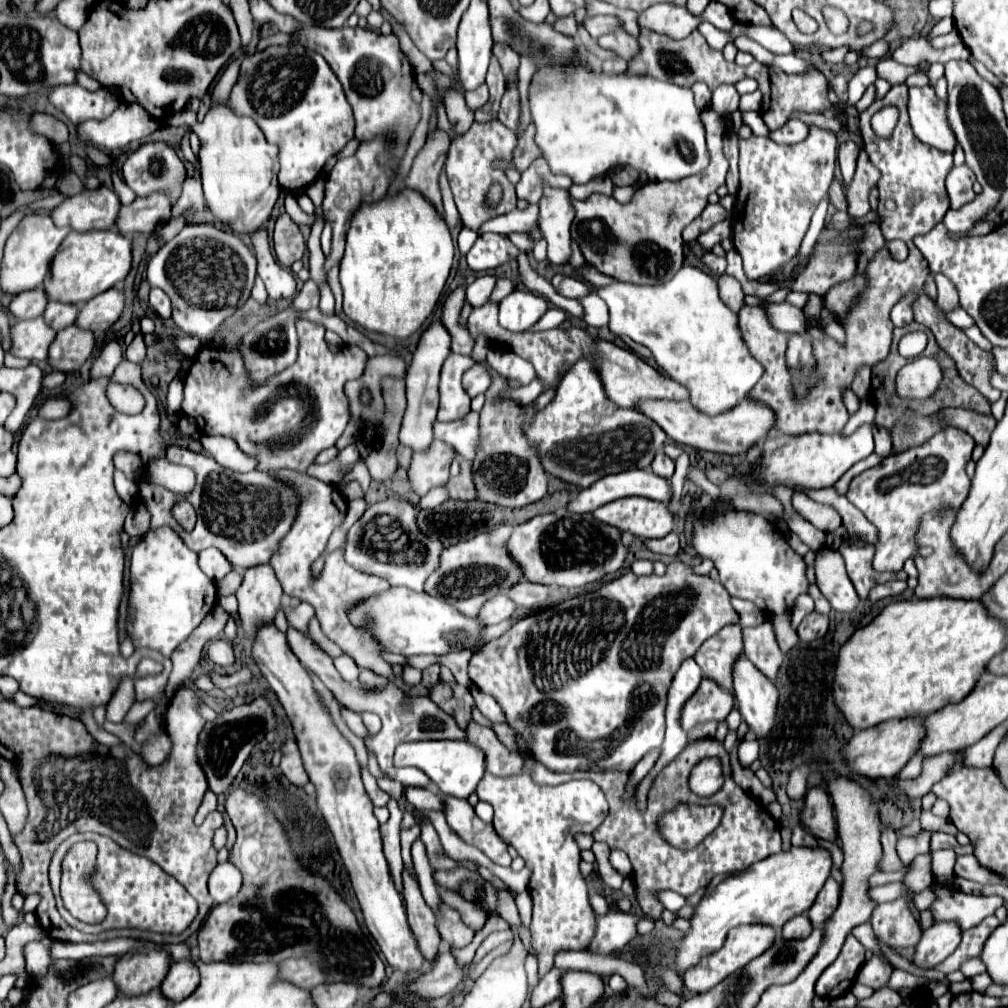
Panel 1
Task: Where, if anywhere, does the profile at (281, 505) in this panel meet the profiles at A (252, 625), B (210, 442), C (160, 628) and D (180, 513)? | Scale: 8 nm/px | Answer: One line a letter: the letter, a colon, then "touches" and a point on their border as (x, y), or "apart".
A: touches (255, 565)
B: touches (228, 467)
C: touches (177, 535)
D: touches (175, 518)

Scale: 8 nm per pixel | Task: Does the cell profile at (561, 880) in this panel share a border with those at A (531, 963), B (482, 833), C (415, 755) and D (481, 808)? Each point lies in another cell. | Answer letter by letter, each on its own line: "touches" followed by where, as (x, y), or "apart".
A: touches (538, 967)
B: touches (498, 835)
C: touches (480, 779)
D: touches (492, 808)

